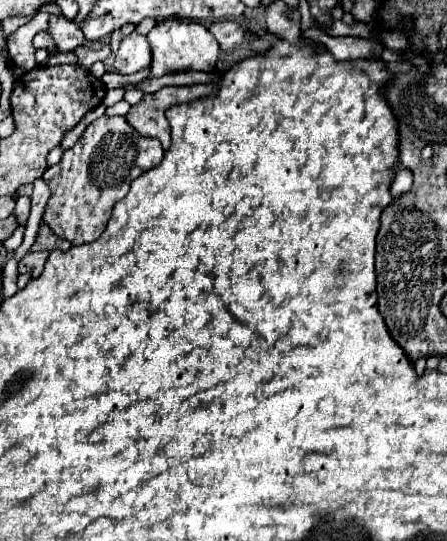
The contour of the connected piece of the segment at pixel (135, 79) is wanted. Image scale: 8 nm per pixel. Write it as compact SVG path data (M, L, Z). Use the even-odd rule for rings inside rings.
M149 67L131 75L121 75L118 73L107 72L102 76L101 80L105 89L110 90L123 88L125 84L138 84L139 82L145 80L149 76L149 73Z

